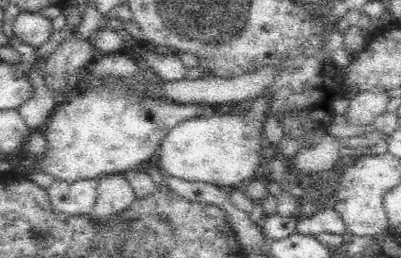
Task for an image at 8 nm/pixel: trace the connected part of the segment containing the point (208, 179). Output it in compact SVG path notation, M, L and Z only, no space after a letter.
M258 99L253 101L253 107L247 109L247 113L223 113L223 111L217 111L213 117L199 117L195 116L194 118L189 119L189 121L183 121L179 125L172 128L172 130L164 137L159 152L156 155L156 158L159 160L160 167L165 169L166 173L170 177L175 177L181 181L189 181L190 183L207 183L208 185L215 185L216 187L223 188L226 190L232 190L233 188L242 187L244 184L251 181L255 178L255 171L259 169L259 163L261 163L261 149L266 149L266 147L261 147L261 125L263 125L263 119L265 119L265 112L267 107L263 107L263 103L259 103Z

